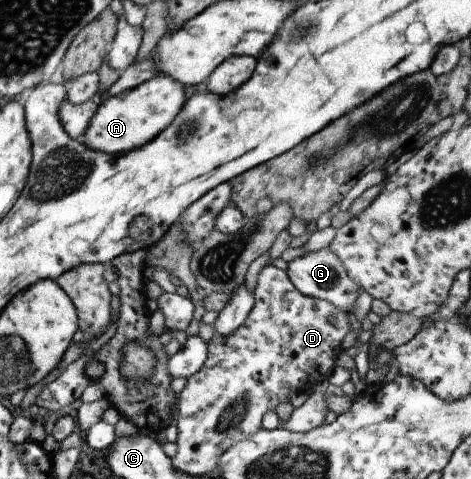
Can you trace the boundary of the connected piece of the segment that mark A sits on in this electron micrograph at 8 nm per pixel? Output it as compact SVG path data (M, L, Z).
M158 74L134 89L99 98L99 106L94 117L90 119L90 125L86 127L81 142L92 151L104 151L112 155L128 153L160 135L176 119L186 100L182 83L174 77Z

